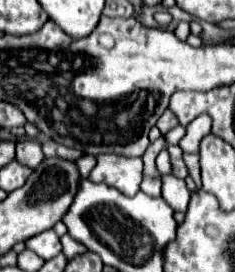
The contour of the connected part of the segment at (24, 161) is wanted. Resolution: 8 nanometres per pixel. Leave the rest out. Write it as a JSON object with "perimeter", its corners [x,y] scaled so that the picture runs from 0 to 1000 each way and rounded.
{"perimeter":[[[140,511],[72,518],[72,592],[123,621],[149,621],[183,592],[174,533]]]}

